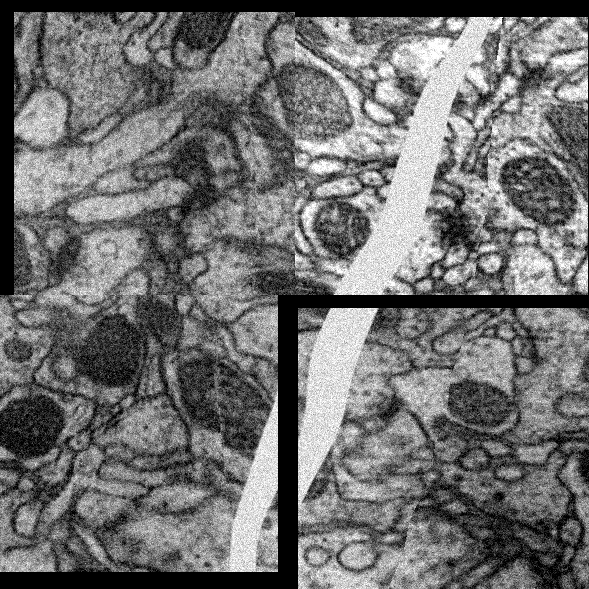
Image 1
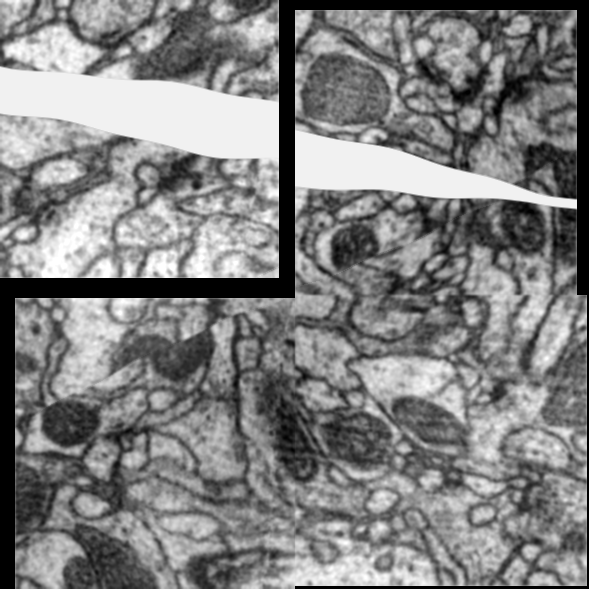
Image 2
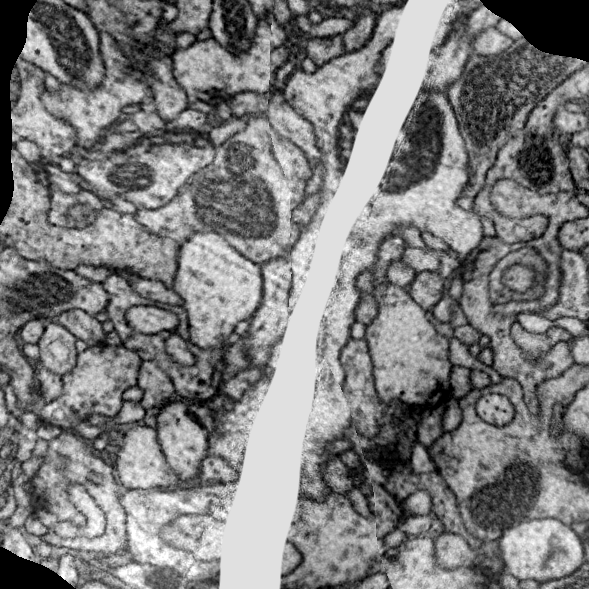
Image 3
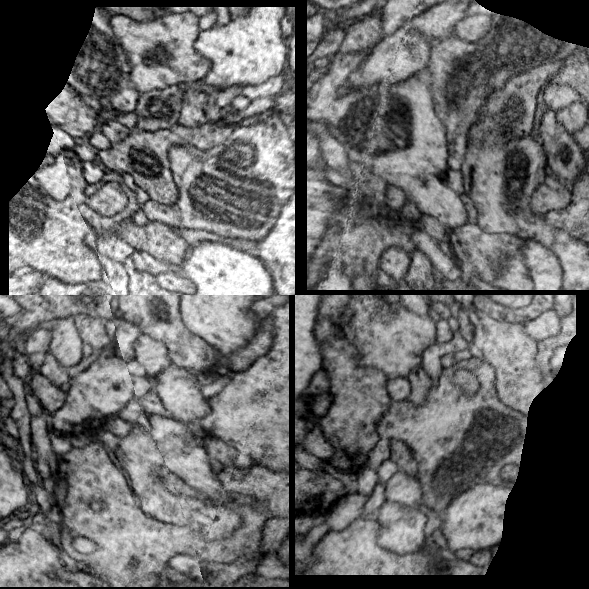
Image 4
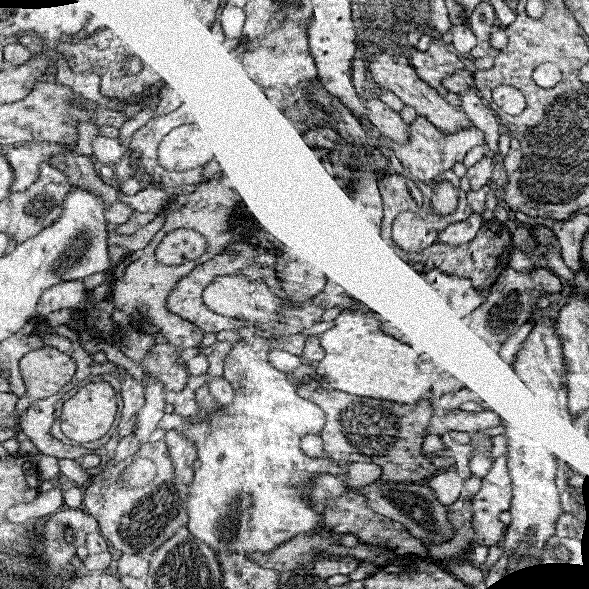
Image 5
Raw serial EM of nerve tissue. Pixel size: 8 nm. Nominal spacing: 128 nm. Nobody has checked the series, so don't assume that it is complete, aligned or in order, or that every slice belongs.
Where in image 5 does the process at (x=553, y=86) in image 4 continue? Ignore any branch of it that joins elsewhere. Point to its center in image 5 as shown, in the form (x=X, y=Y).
(x=139, y=567)

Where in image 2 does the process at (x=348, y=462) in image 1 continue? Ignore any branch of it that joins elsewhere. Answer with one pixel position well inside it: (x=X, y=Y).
(x=356, y=442)

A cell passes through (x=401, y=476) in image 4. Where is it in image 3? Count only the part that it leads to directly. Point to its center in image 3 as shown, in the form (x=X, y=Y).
(x=412, y=525)

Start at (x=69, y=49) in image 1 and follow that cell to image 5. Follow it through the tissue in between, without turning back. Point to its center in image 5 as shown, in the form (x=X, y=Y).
(x=102, y=53)

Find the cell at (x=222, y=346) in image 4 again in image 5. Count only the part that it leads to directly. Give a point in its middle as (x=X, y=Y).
(x=355, y=348)

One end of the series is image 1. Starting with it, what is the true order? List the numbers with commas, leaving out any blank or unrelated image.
1, 2, 5, 3, 4

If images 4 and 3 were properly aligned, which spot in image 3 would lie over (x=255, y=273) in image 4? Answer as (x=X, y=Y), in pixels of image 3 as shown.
(x=257, y=289)

